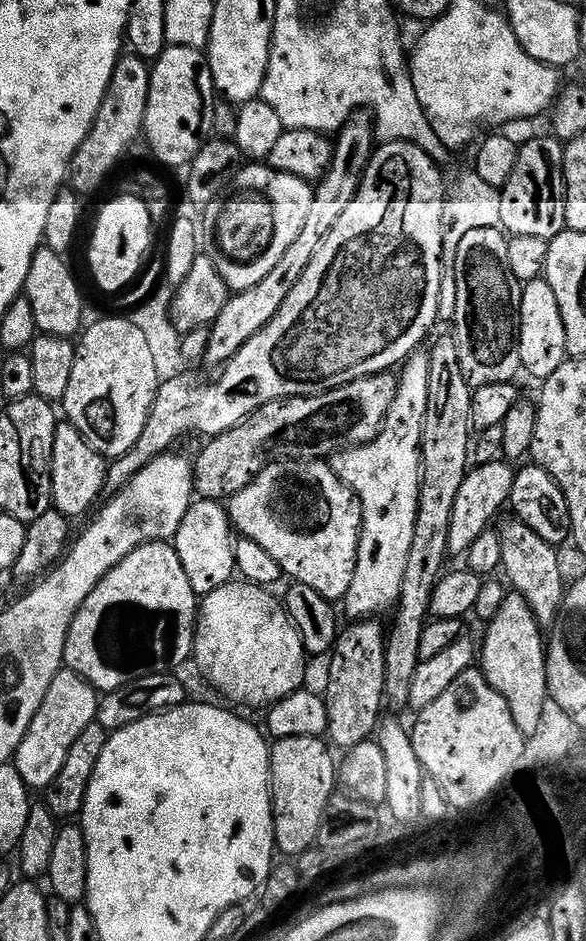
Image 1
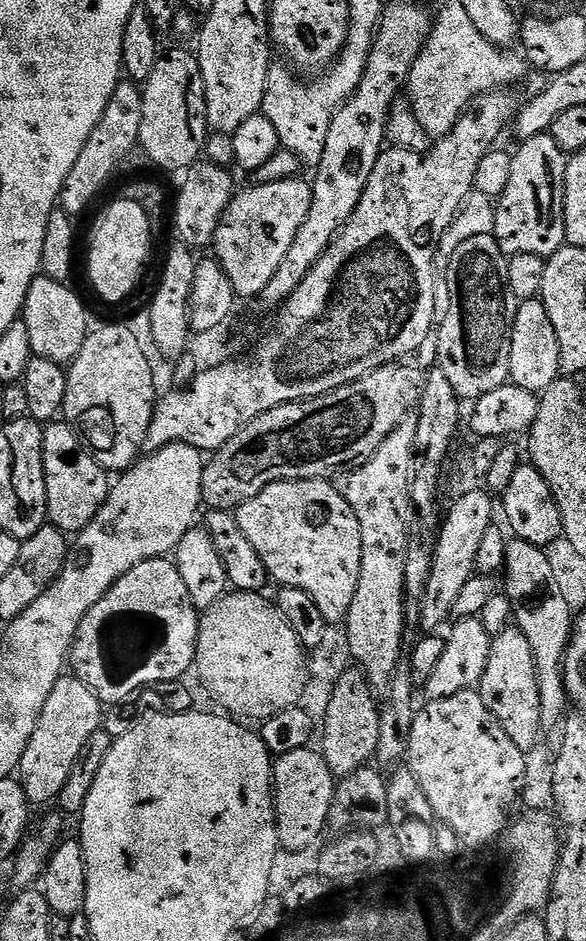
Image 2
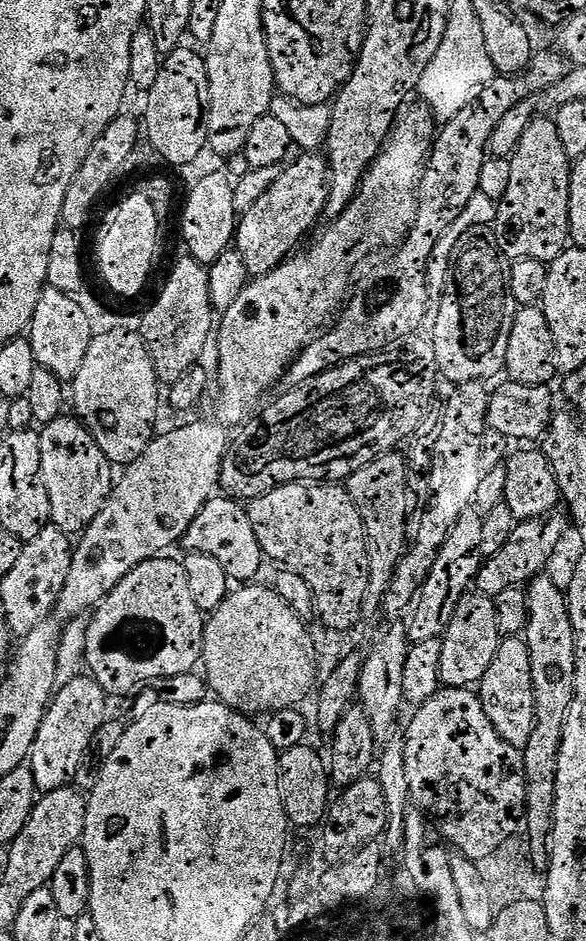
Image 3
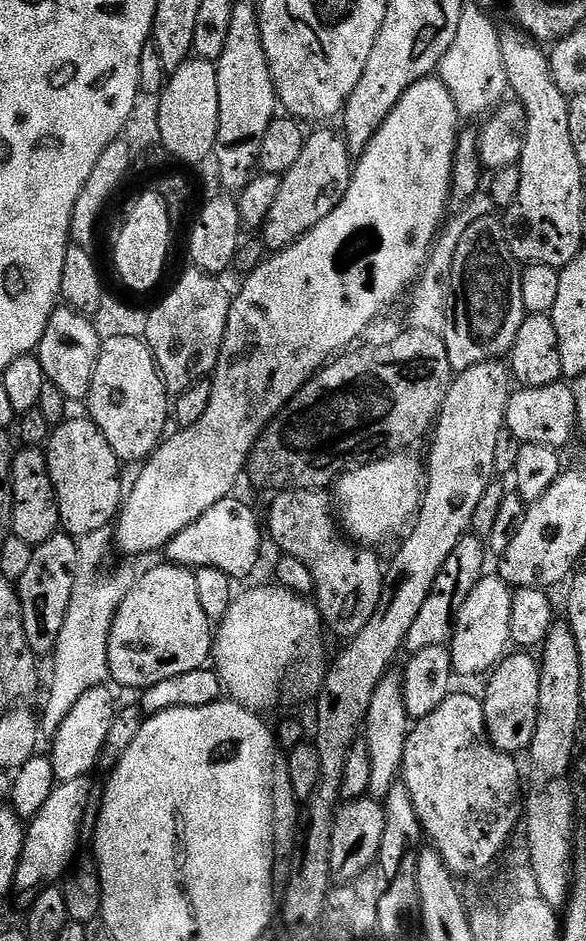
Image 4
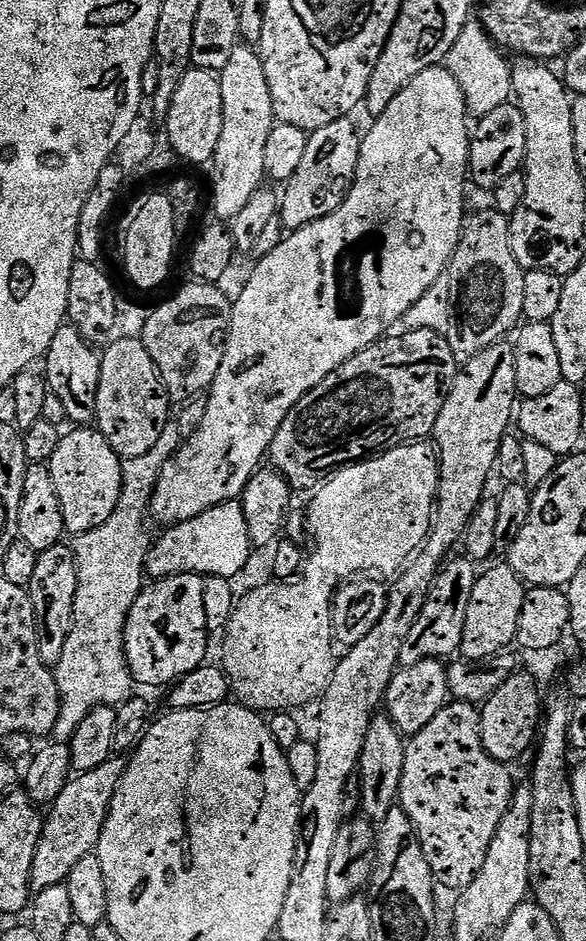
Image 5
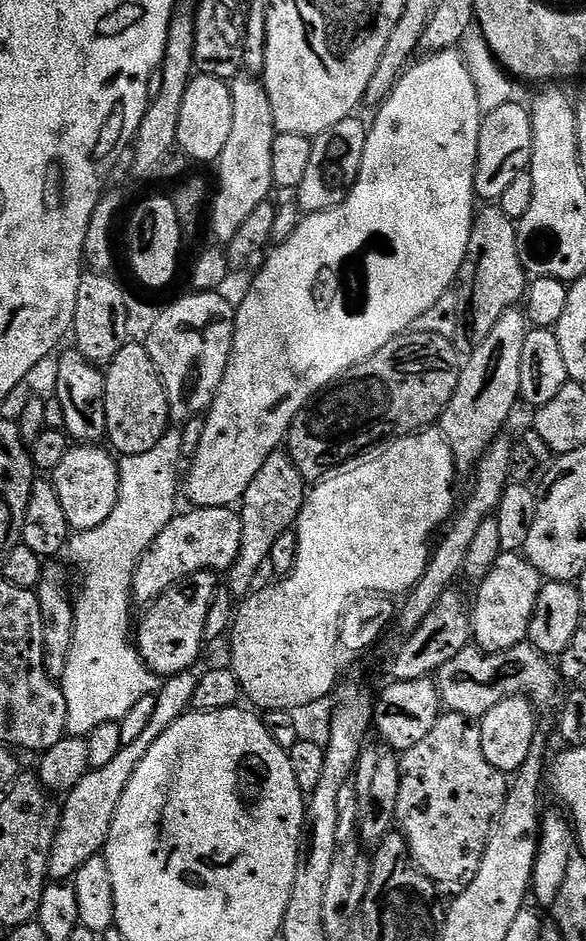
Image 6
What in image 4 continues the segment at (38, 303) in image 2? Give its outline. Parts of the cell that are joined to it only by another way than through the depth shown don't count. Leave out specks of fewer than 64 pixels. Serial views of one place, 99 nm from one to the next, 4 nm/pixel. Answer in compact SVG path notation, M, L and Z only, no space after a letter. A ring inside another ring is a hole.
M57 307L49 317L48 325L40 339L38 355L47 383L58 386L58 390L62 390L65 401L87 401L101 343L101 336L95 332L91 321L72 307Z

